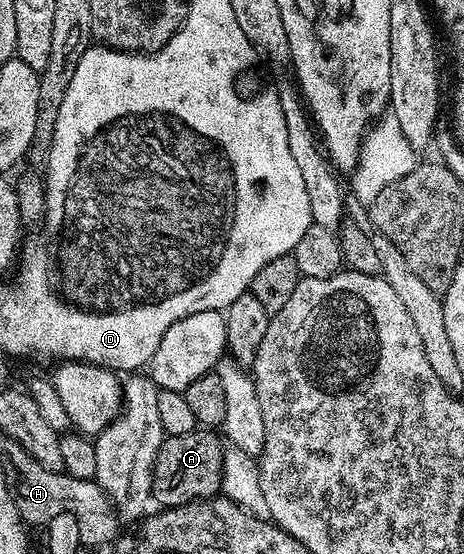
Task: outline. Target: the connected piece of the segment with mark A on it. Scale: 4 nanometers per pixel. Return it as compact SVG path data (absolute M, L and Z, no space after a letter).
M213 429L166 435L153 466L153 499L161 502L162 508L167 508L214 498L221 490L225 452L222 436Z

